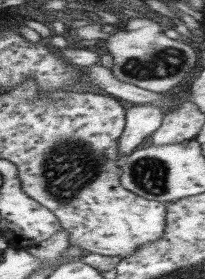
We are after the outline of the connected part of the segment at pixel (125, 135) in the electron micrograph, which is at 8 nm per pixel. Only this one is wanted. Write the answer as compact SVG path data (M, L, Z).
M133 104L126 108L124 128L117 145L120 158L131 154L147 135L159 127L164 112L158 104Z

